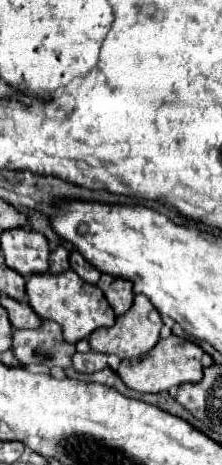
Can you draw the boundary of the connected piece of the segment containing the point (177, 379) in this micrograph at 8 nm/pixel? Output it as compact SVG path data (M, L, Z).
M171 335L167 339L159 339L159 343L147 355L137 357L137 359L121 361L121 367L117 369L117 375L133 391L161 393L161 391L171 389L173 385L201 381L201 377L203 377L201 355L203 355L203 349L199 345L195 345L193 341Z

